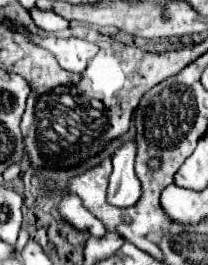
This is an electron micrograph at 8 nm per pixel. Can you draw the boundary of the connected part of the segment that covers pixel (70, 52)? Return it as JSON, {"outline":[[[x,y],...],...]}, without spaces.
{"outline":[[[29,35],[29,41],[51,51],[55,55],[55,59],[59,61],[59,65],[67,71],[73,73],[81,73],[85,71],[87,63],[91,57],[97,55],[99,45],[89,43],[85,39],[77,39],[77,37],[69,37],[69,39],[59,39],[59,37],[39,37],[39,35]]]}

